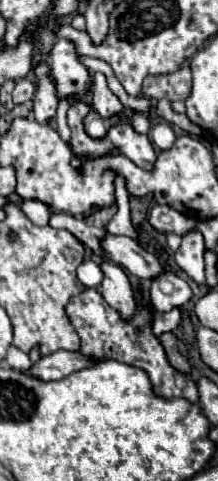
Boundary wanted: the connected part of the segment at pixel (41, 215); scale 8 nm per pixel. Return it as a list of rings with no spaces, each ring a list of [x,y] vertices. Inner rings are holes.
[[[26,200],[22,202],[22,212],[30,218],[32,224],[36,226],[46,226],[48,224],[48,216],[50,216],[50,208],[46,204],[42,204],[40,200]]]

